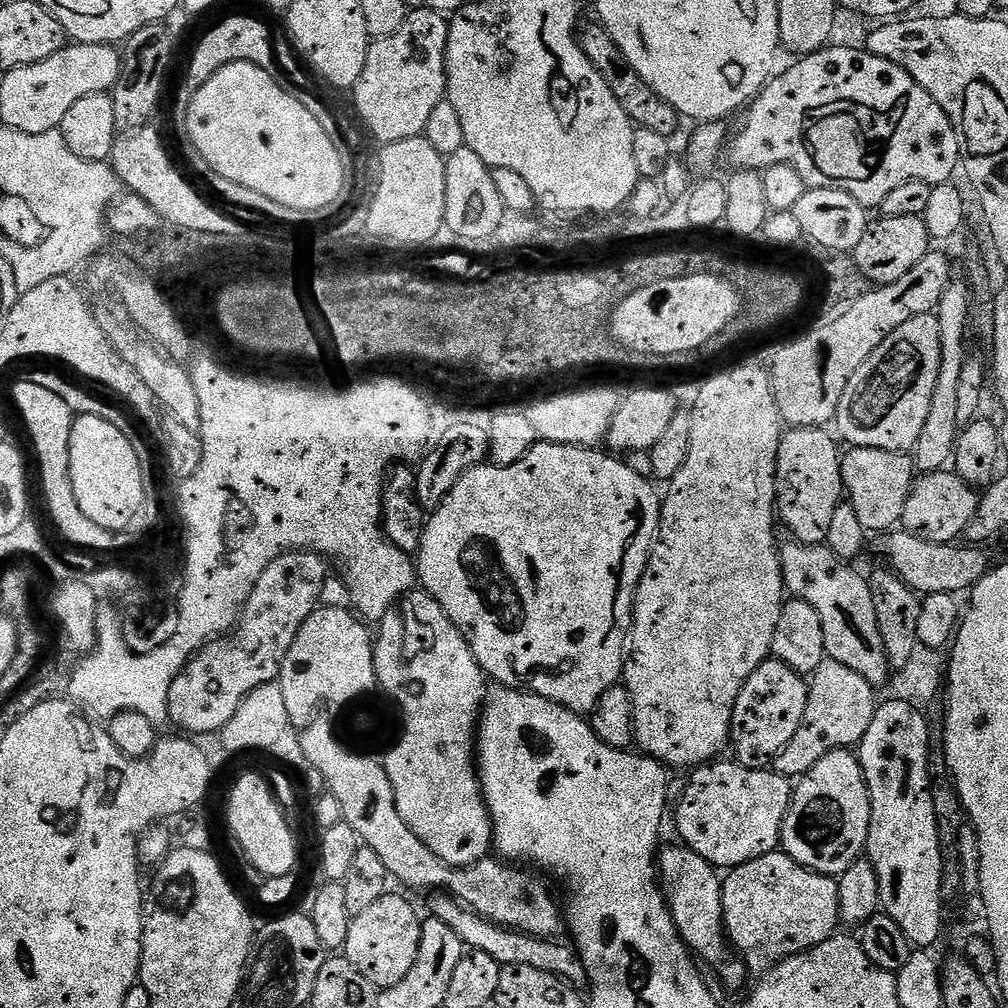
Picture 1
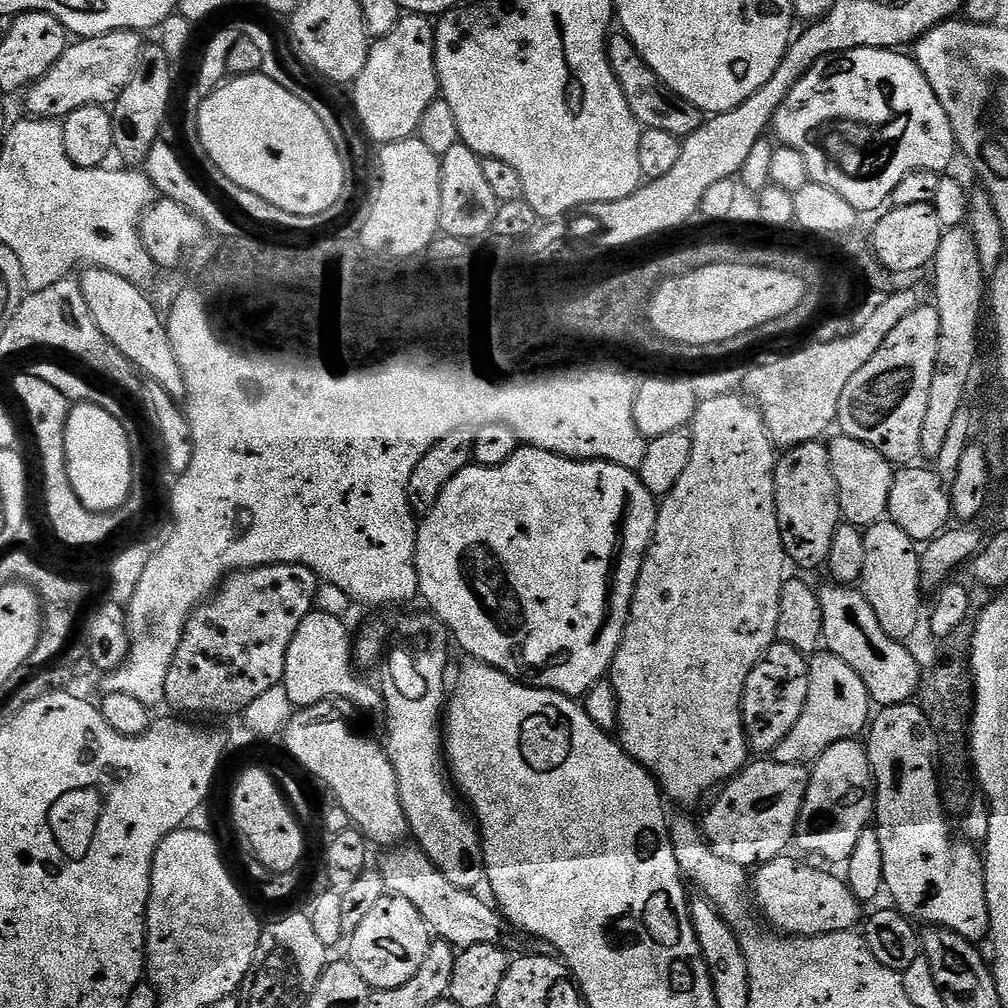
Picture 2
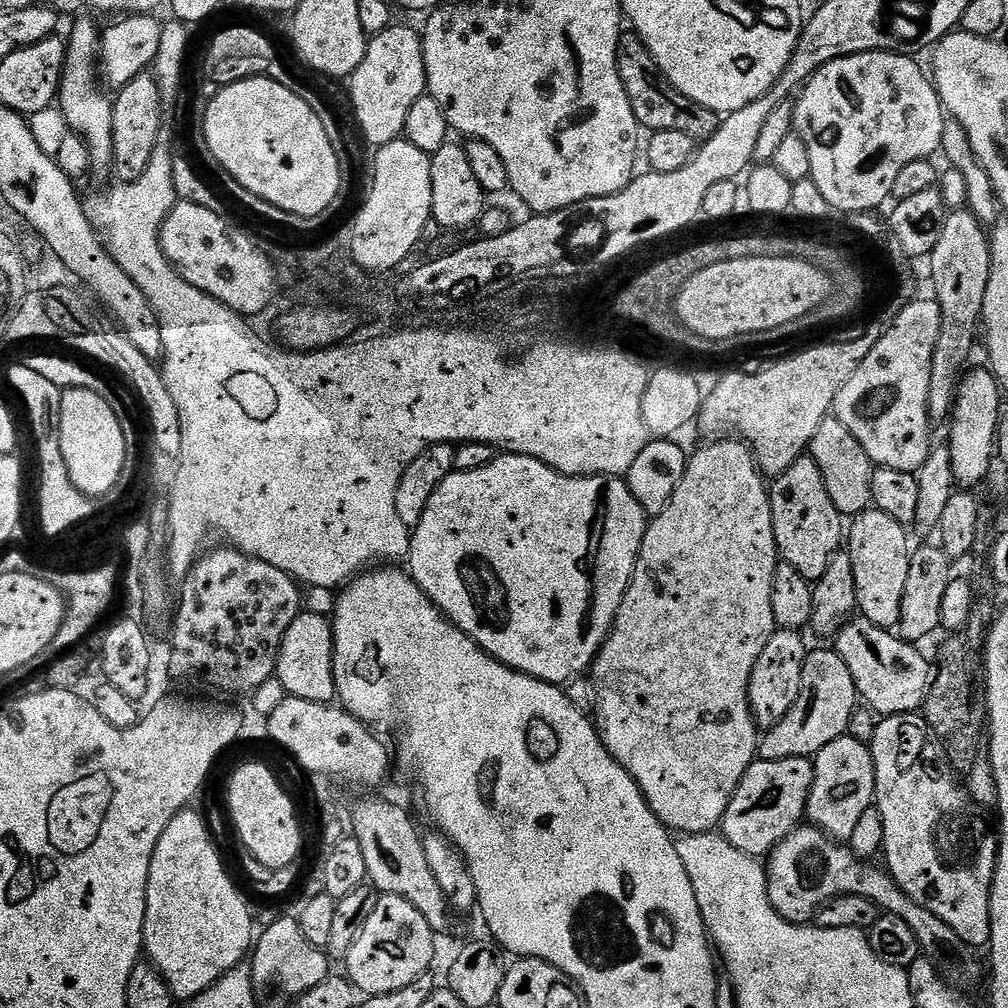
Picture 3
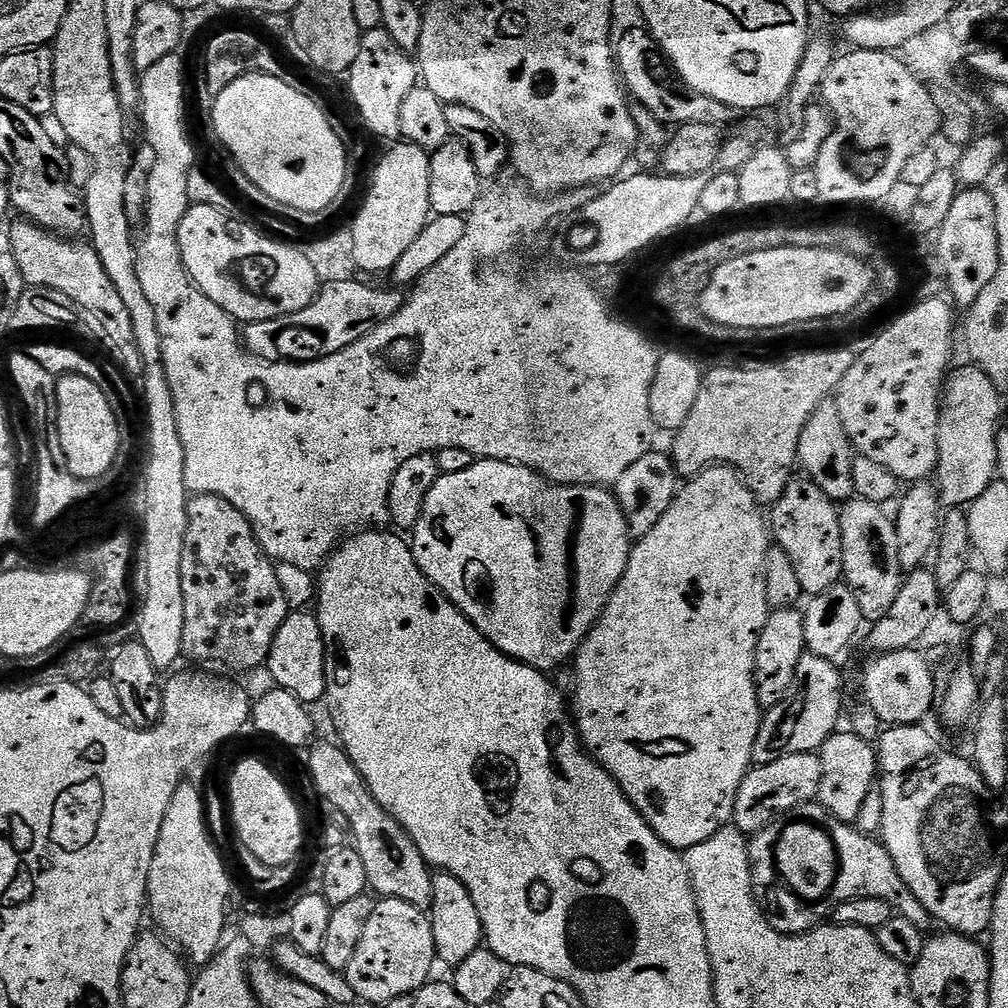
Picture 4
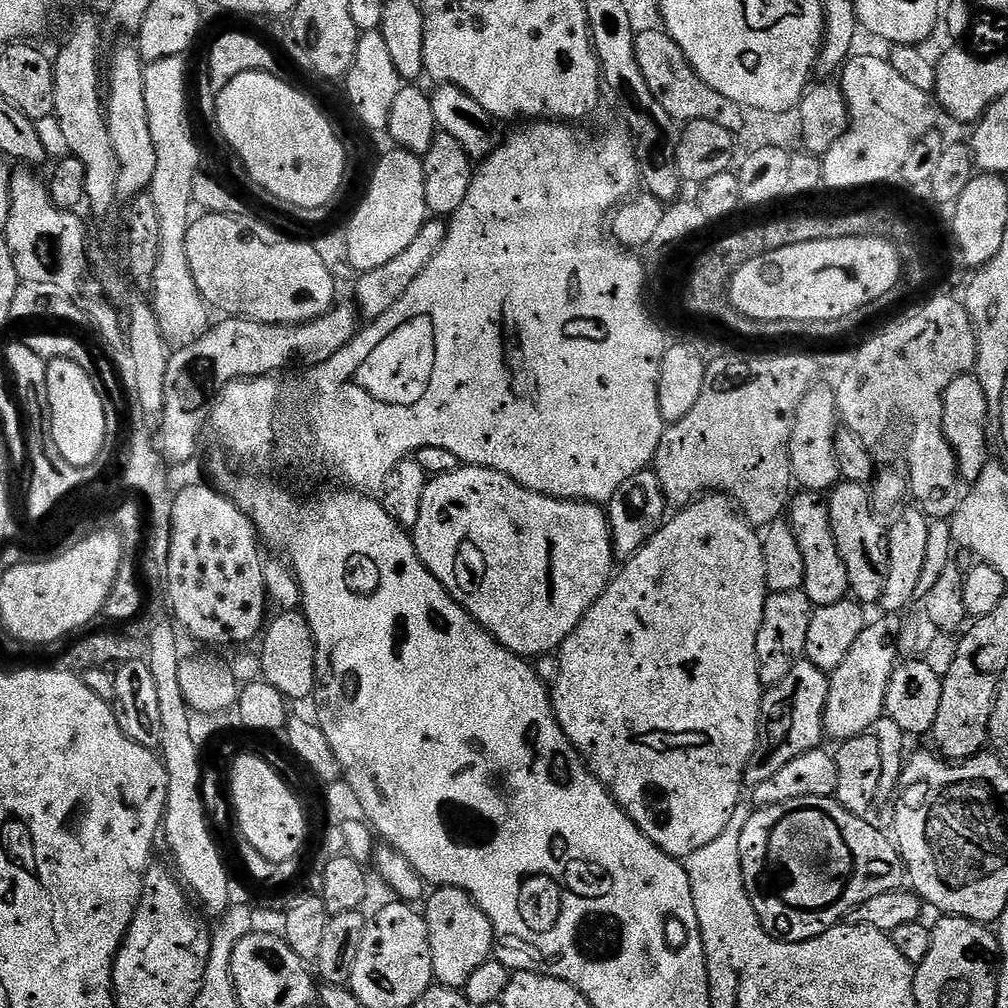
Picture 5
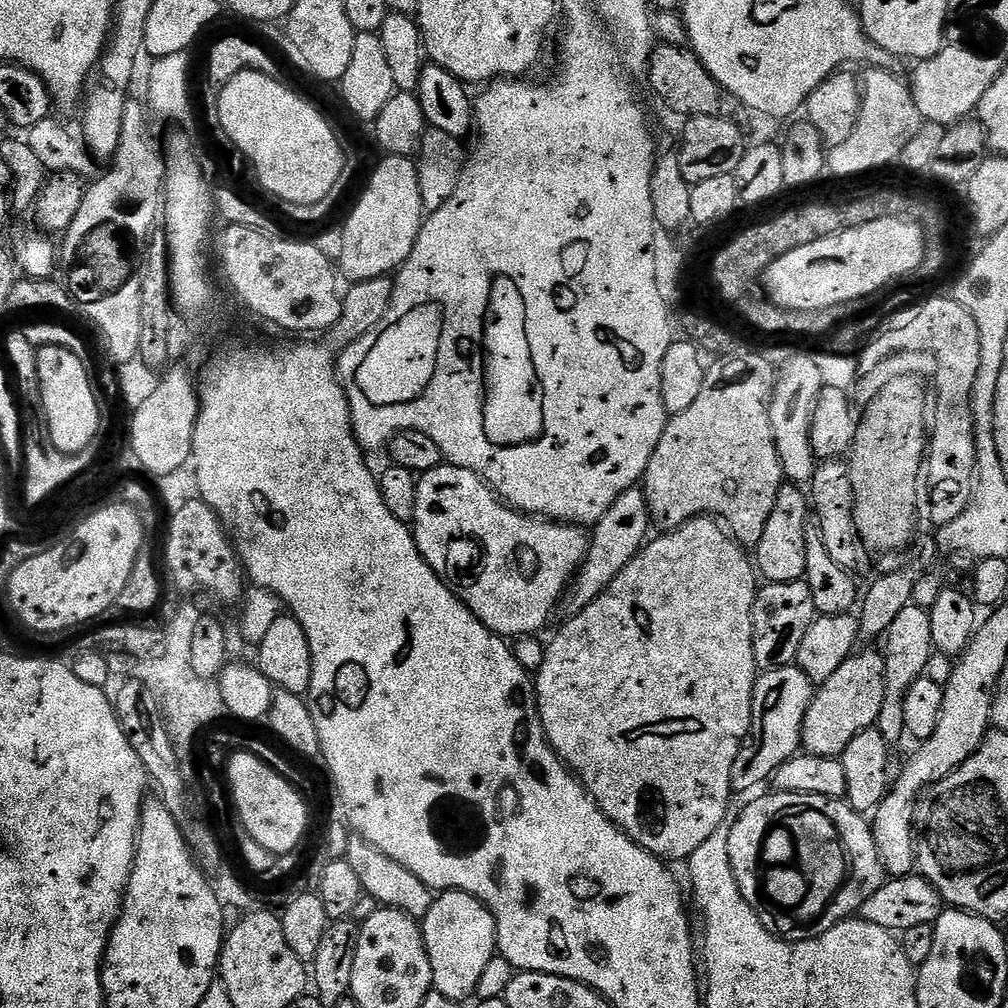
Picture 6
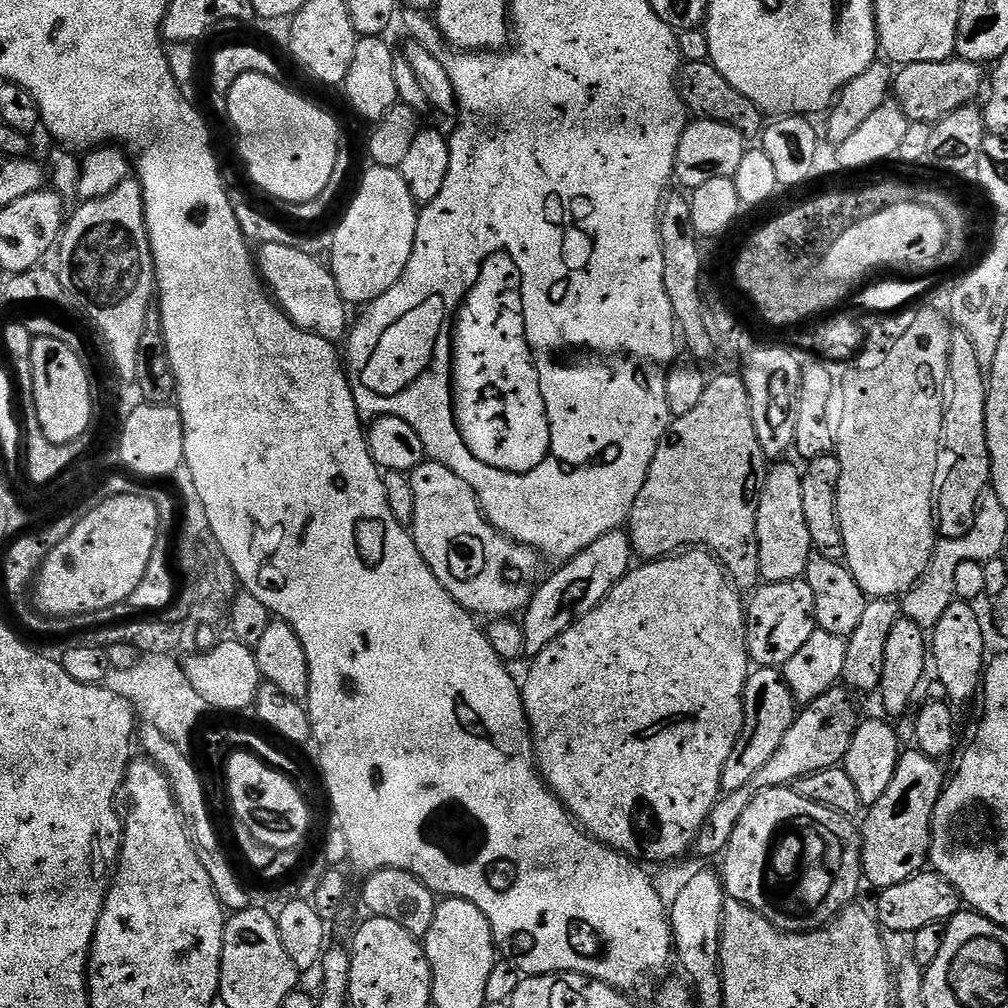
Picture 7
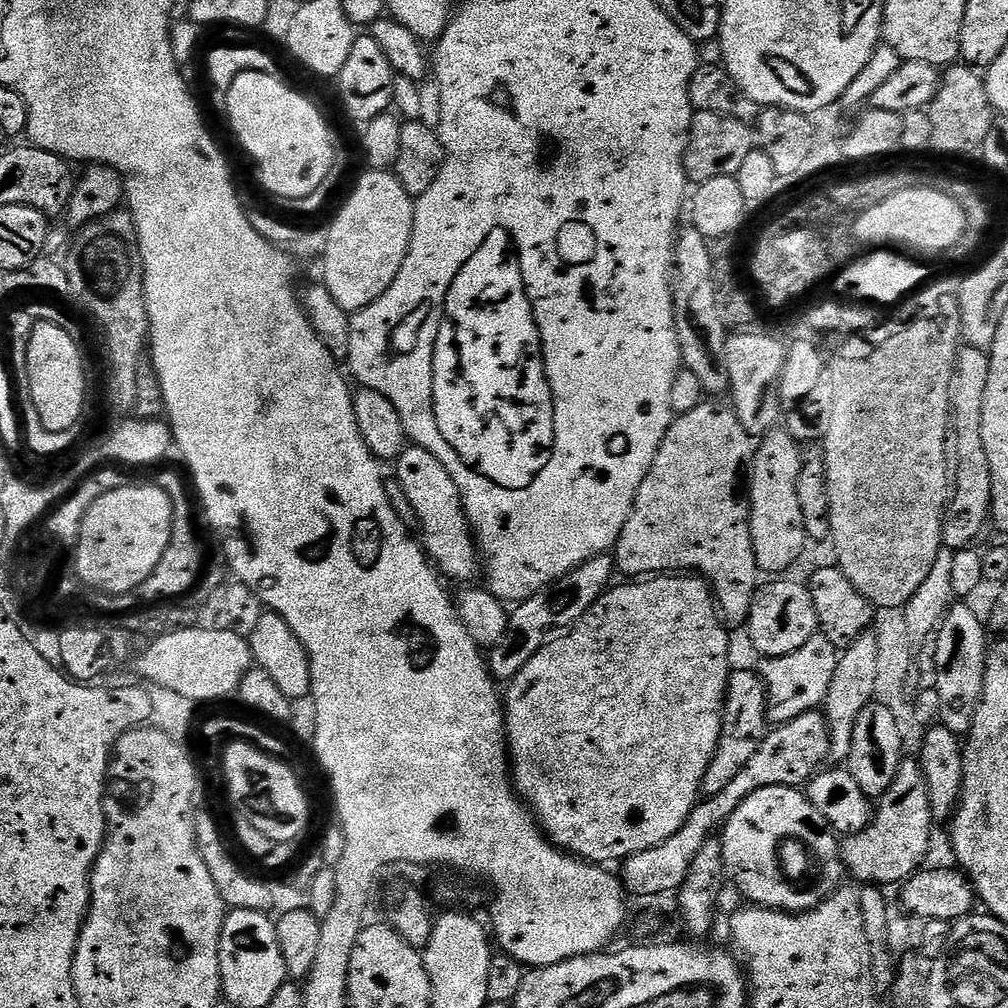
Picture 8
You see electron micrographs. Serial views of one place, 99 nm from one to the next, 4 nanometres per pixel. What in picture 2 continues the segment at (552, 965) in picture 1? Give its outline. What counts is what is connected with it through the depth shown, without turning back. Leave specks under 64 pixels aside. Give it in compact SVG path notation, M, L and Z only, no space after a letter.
M396 846L381 864L378 871L382 874L382 882L386 882L388 892L393 896L406 898L406 902L414 905L414 910L422 914L428 931L433 937L445 940L457 950L463 950L479 944L500 944L505 921L499 911L487 899L476 896L475 891L454 886L454 882L446 879L446 874L430 862L430 858L419 846Z

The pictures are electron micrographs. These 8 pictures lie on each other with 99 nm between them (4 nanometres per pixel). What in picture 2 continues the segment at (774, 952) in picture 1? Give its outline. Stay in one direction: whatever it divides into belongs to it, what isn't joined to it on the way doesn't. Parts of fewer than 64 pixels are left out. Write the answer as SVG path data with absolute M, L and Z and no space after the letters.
M788 854L779 856L755 869L750 880L750 896L759 915L777 933L786 936L853 931L862 920L862 902L850 890L847 879L840 877L839 880L832 872L823 872L812 864L803 864L790 857Z

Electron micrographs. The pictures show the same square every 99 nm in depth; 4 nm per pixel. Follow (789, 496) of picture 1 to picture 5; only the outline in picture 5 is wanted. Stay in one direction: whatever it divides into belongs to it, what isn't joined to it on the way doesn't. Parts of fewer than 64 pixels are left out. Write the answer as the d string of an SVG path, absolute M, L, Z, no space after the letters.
M797 491L789 503L786 522L794 530L794 538L798 538L798 550L802 550L802 563L806 566L802 590L810 598L813 609L849 599L850 578L846 574L846 562L838 554L838 542L834 542L827 499L819 492Z

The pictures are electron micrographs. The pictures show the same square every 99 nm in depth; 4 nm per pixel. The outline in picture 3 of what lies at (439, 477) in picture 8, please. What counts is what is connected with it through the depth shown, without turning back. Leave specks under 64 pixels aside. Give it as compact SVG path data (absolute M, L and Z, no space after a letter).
M500 454L478 470L452 471L442 486L434 490L430 502L426 502L422 522L411 529L412 541L408 547L406 568L416 584L422 586L426 595L440 607L440 611L494 659L516 672L533 676L535 680L564 686L569 680L583 677L591 669L604 639L610 634L618 606L622 606L622 598L632 581L649 523L648 513L642 510L638 498L630 494L627 479L619 476L567 476L546 466L546 462L538 462L538 458Z

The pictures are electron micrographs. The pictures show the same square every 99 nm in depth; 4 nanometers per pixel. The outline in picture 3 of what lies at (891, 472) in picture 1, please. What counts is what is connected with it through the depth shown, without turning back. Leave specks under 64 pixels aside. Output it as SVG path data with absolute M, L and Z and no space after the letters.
M828 415L818 426L818 434L814 434L810 445L810 455L818 462L818 470L822 470L822 479L826 481L826 491L830 494L834 506L845 518L857 516L859 512L867 512L872 504L872 460L862 450L858 438L836 420L835 415Z

